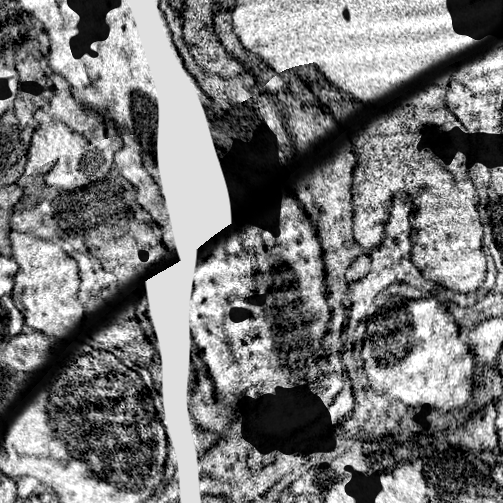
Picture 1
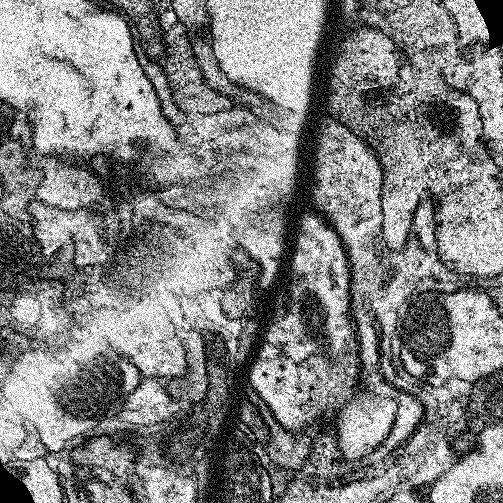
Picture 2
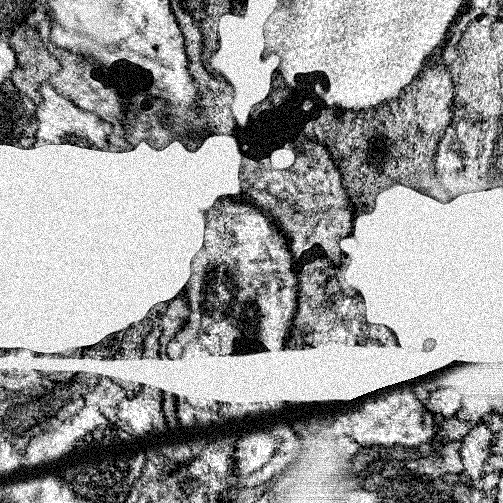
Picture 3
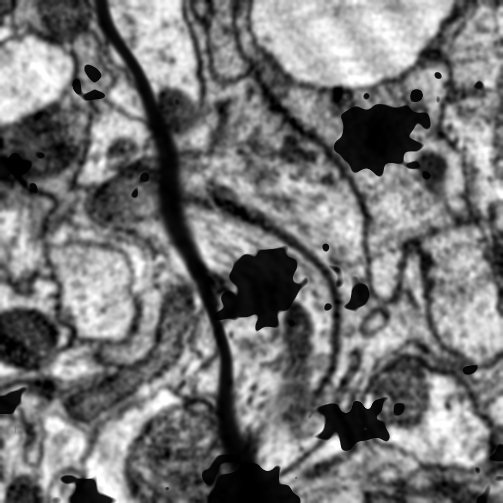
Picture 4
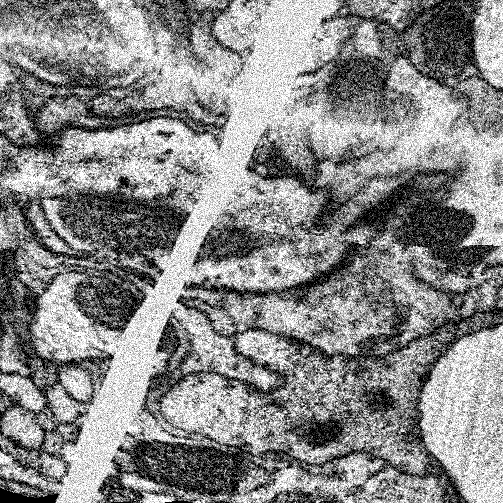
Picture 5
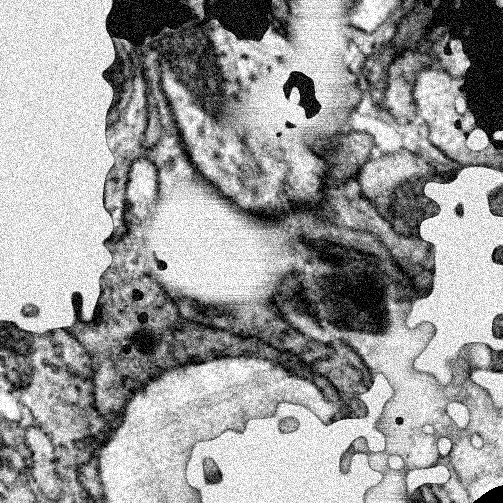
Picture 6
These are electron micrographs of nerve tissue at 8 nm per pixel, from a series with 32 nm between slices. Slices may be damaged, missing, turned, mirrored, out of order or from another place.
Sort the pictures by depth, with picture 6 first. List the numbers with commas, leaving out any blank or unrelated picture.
6, 5, 1, 4, 2, 3

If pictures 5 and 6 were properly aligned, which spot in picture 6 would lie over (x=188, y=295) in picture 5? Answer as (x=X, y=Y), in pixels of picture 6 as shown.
(x=156, y=95)

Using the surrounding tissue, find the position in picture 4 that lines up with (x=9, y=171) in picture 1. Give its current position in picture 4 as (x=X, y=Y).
(x=70, y=160)

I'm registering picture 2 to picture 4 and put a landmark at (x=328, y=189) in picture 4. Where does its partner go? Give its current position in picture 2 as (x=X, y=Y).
(x=340, y=147)

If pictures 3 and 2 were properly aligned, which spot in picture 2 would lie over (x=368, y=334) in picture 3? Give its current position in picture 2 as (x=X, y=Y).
(x=421, y=274)

